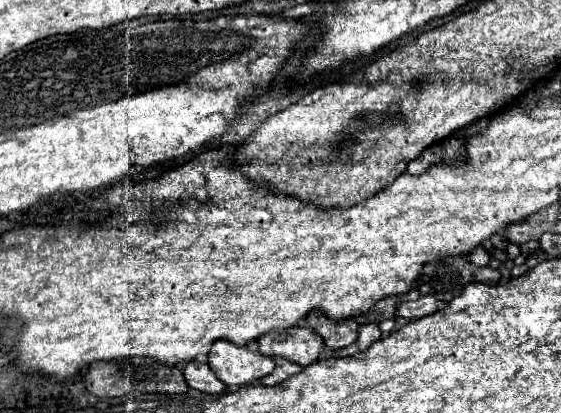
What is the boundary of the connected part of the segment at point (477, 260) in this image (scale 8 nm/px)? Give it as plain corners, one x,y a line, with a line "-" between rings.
477,247
477,249
473,249
471,253
469,253
469,261
471,263
475,263
475,265
479,265
479,267
485,267
487,263
489,263
489,253
483,249
483,247

